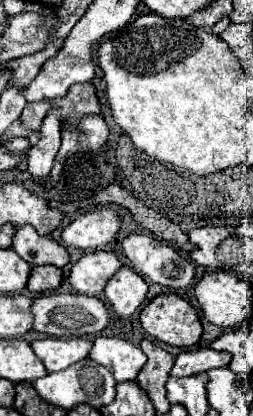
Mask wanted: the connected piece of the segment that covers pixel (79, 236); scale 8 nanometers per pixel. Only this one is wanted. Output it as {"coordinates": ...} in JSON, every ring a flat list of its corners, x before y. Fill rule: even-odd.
{"coordinates":[[102,206,72,220,64,228,62,240,66,246,74,246,78,250,100,250,102,246,116,240,118,228,118,214,110,206]]}

